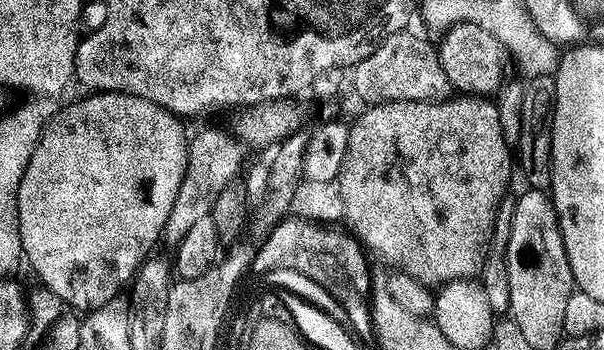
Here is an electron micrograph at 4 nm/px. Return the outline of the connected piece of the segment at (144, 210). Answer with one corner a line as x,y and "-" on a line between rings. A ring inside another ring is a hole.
94,92
90,98
82,98
71,106
57,111
46,123
40,140
36,144
36,152
32,152
32,160
28,168
24,168
24,180
20,180
18,189
18,223
20,224
20,240
25,261
30,261
34,274
41,285
52,291
66,306
75,312
89,312
108,304
108,300
119,297
123,293
122,285
129,283
142,267
143,262
151,257
154,245
158,246
162,237
162,229
171,215
172,204
184,178
185,166
188,164
188,133
181,126
179,115
171,114
162,106
152,104
143,98
131,94
115,94
113,92

